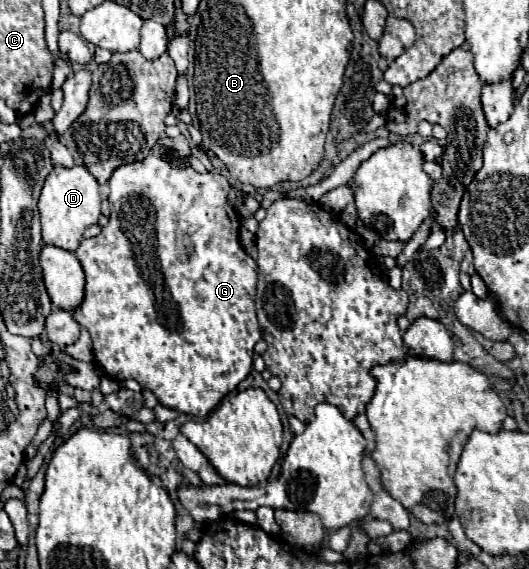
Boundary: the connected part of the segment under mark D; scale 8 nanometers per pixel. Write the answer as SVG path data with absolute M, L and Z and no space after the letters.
M54 167L48 175L38 201L42 219L42 243L54 245L66 251L76 251L86 227L98 223L100 217L100 191L98 181L84 167Z

